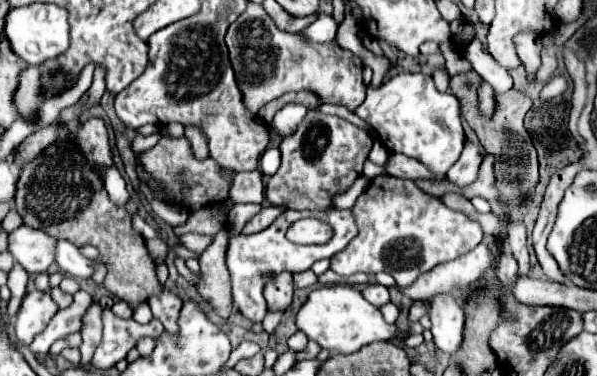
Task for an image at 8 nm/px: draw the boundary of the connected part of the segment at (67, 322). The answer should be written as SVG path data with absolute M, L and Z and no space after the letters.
M79 290L73 298L75 298L73 304L69 308L65 308L65 310L59 310L51 318L49 326L41 334L37 334L35 340L29 344L29 350L33 354L47 354L53 342L57 342L59 338L65 338L71 332L81 330L81 316L93 304L93 298L83 290Z

